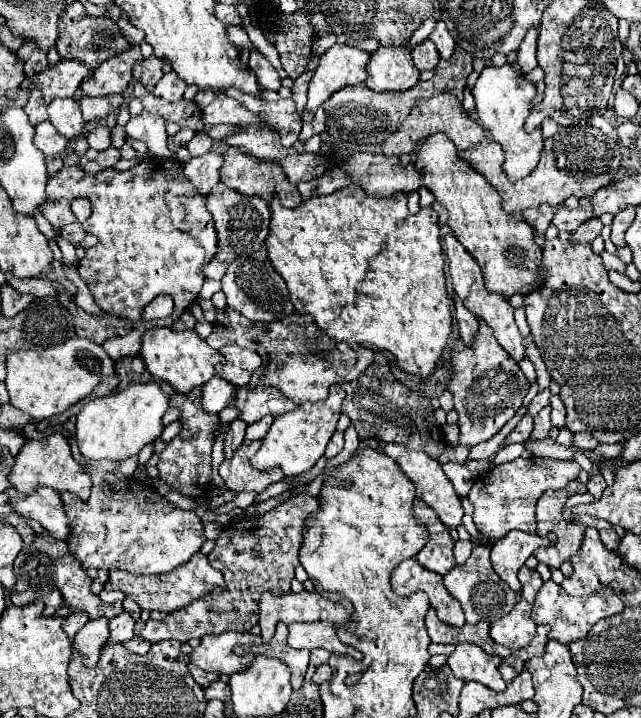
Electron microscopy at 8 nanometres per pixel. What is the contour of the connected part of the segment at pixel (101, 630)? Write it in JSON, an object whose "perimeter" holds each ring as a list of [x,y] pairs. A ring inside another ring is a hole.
{"perimeter":[[[96,618],[88,620],[86,626],[74,636],[76,648],[86,656],[84,664],[94,666],[98,662],[98,654],[102,644],[106,644],[106,634],[108,632],[108,618]]]}

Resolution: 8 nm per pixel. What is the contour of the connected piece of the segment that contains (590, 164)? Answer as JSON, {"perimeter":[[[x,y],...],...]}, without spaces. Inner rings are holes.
{"perimeter":[[[586,122],[564,126],[552,138],[548,138],[544,142],[544,150],[542,150],[538,166],[524,180],[518,180],[518,182],[510,182],[510,178],[506,178],[502,170],[504,154],[496,142],[488,140],[478,146],[472,146],[470,150],[460,152],[460,158],[466,160],[496,188],[496,192],[502,196],[502,208],[508,214],[514,214],[526,208],[538,208],[540,204],[556,206],[570,196],[576,196],[576,198],[592,196],[596,190],[600,190],[602,186],[614,180],[622,160],[616,156],[620,156],[618,142],[614,138],[608,138],[600,128]]]}

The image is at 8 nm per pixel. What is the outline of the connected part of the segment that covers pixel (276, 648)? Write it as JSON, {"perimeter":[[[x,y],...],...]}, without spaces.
{"perimeter":[[[260,644],[260,646],[252,646],[252,652],[264,654],[264,656],[274,656],[274,658],[280,658],[282,662],[286,662],[292,670],[292,688],[294,690],[300,688],[306,668],[308,668],[310,650],[294,650],[288,644]]]}

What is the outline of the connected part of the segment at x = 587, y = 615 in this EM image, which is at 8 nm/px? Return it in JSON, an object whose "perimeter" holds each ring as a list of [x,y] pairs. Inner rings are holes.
{"perimeter":[[[548,580],[542,584],[542,588],[536,594],[536,602],[532,608],[532,620],[540,624],[548,624],[550,638],[556,638],[562,644],[570,644],[574,640],[580,640],[588,634],[588,630],[602,618],[608,618],[612,614],[620,614],[624,610],[624,602],[610,590],[610,586],[602,586],[598,592],[588,594],[588,596],[570,596],[566,590],[562,590],[560,584]]]}

